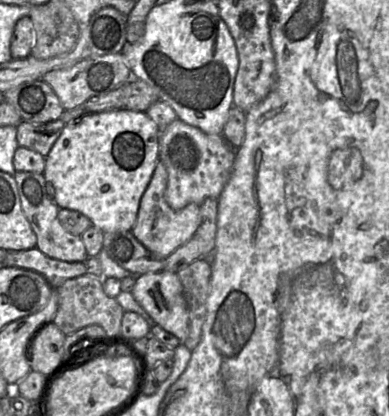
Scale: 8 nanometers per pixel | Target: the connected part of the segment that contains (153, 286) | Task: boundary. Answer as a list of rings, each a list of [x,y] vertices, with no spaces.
[[[160,271],[137,275],[130,293],[134,300],[155,321],[156,325],[176,336],[180,342],[187,339],[189,335],[189,311],[182,284],[176,273]]]

